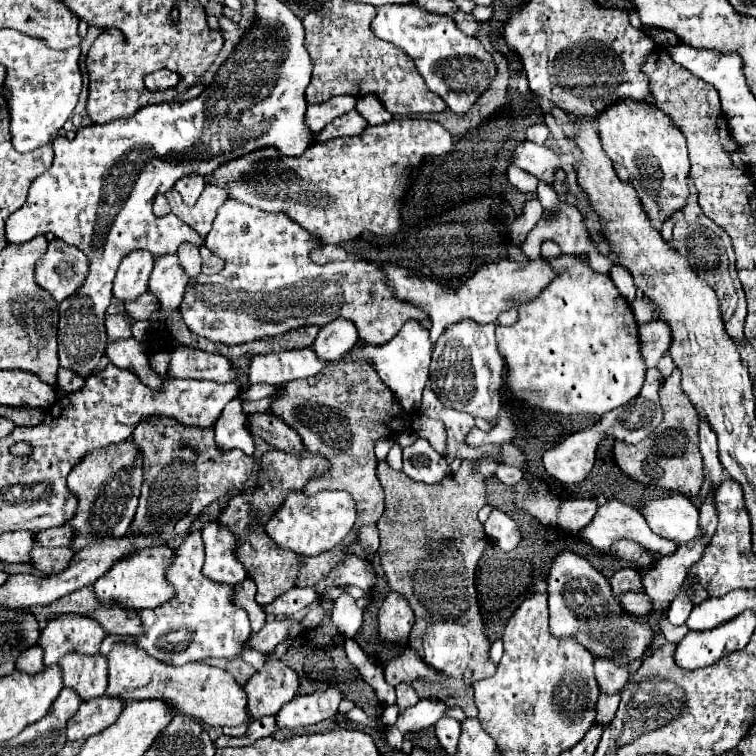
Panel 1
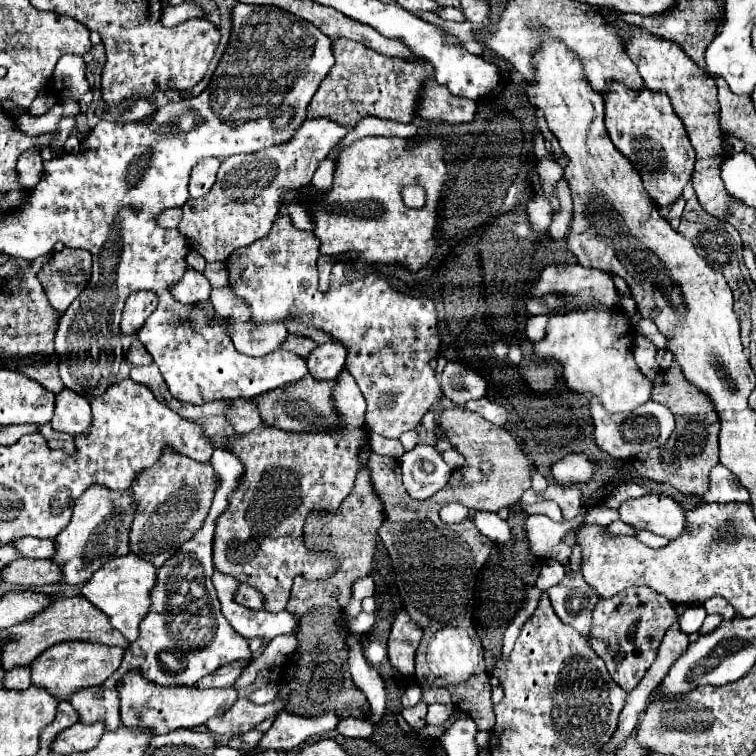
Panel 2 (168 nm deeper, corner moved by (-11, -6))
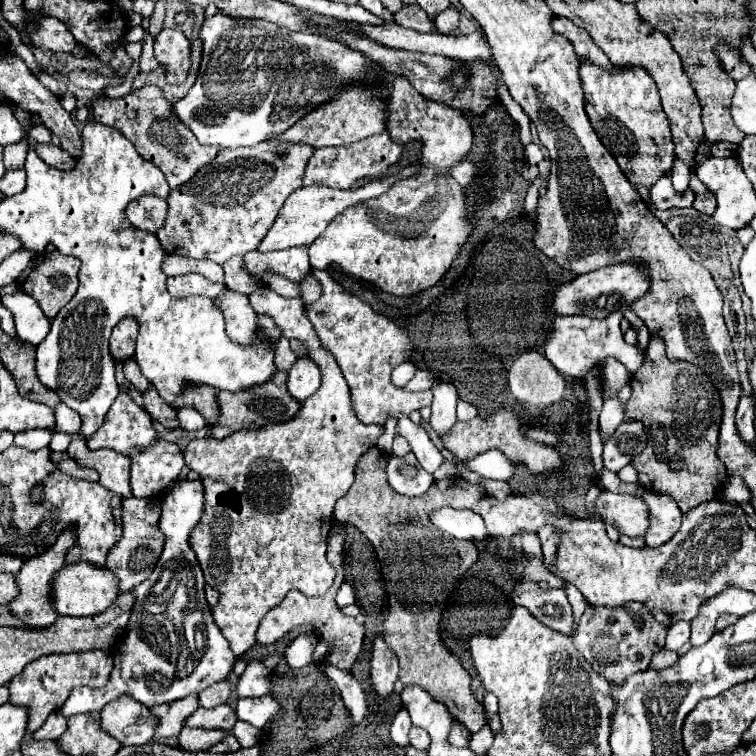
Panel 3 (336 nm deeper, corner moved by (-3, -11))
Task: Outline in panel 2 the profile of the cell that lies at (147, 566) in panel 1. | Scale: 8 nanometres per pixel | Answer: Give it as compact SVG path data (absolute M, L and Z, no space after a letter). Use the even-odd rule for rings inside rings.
M126 554L108 560L102 568L98 568L92 574L92 578L82 586L80 596L86 598L96 608L100 608L112 620L112 626L118 632L122 632L128 644L132 644L138 638L140 620L150 610L150 588L154 586L154 582L156 582L156 568L150 562L136 558L134 554Z

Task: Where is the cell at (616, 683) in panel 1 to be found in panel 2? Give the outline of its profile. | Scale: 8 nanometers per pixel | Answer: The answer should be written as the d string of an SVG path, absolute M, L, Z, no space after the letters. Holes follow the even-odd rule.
M634 586L596 604L592 612L592 630L588 642L592 650L606 662L612 680L622 690L632 692L656 660L658 646L674 622L676 610L662 594L656 594L648 586Z

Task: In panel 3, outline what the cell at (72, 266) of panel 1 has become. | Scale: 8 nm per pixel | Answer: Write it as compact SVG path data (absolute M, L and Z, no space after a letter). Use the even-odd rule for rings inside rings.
M48 251L42 255L36 255L30 265L22 271L22 275L18 277L18 287L28 293L30 297L36 299L36 303L40 305L40 309L44 311L46 317L54 319L58 315L58 311L74 297L76 289L78 289L78 269L80 269L80 259L76 257L66 257L58 251Z

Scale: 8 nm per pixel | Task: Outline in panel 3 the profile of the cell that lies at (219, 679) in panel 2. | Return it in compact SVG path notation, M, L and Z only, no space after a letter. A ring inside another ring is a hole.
M188 695L188 699L178 699L176 703L164 703L160 707L152 707L152 713L160 717L156 737L158 739L168 739L176 737L182 731L184 719L196 711L198 707L198 695Z

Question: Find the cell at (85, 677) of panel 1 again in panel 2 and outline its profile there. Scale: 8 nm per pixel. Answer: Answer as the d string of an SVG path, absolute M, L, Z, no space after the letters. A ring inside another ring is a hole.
M84 688L72 694L70 704L80 716L82 724L102 722L106 730L116 730L122 726L120 722L120 698L116 690L100 690L100 688Z

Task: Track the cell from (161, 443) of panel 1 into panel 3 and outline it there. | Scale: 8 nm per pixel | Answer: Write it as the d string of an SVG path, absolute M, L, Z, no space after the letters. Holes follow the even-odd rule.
M162 495L150 497L150 499L134 499L126 497L122 501L122 537L116 547L108 553L106 567L116 573L120 579L120 591L132 591L136 585L146 581L158 563L162 549L164 549L164 533L158 527L160 521L160 511L162 511Z

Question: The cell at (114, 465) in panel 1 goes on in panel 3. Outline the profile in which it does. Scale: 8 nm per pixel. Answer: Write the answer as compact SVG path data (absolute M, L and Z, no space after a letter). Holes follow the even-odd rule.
M66 527L62 533L60 533L60 539L56 539L56 543L36 555L36 557L30 557L24 567L20 569L20 573L16 575L16 581L18 581L18 587L20 587L20 595L10 603L10 611L24 619L24 623L28 627L48 627L56 621L56 613L52 611L52 575L56 575L56 571L60 571L60 567L66 567L68 561L66 561L66 555L68 555L68 547L72 547L72 543L76 543L76 527Z

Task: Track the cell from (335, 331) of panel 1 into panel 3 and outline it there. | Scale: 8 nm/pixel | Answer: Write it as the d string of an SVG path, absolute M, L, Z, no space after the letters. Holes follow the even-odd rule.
M300 357L288 371L288 391L294 399L304 401L320 387L320 367L310 357Z

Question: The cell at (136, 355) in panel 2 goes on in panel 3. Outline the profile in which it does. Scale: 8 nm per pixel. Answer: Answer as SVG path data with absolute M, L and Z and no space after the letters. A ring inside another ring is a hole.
M126 359L126 361L124 361L124 377L126 377L138 391L148 389L148 385L150 385L148 379L144 379L144 375L142 375L136 359Z

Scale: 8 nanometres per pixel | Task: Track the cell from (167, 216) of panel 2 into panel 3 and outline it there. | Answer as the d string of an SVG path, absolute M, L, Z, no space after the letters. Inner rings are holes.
M144 195L142 199L136 199L126 207L126 217L134 227L156 233L160 227L164 227L166 211L168 203L164 199L154 195Z

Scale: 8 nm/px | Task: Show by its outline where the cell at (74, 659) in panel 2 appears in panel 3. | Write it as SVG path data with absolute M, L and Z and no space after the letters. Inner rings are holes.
M88 651L88 653L66 653L66 655L46 655L40 657L20 675L16 675L8 689L10 689L10 703L12 705L26 705L30 707L28 713L28 733L34 733L50 713L58 711L74 687L104 687L108 683L108 675L112 671L112 653L110 651Z

